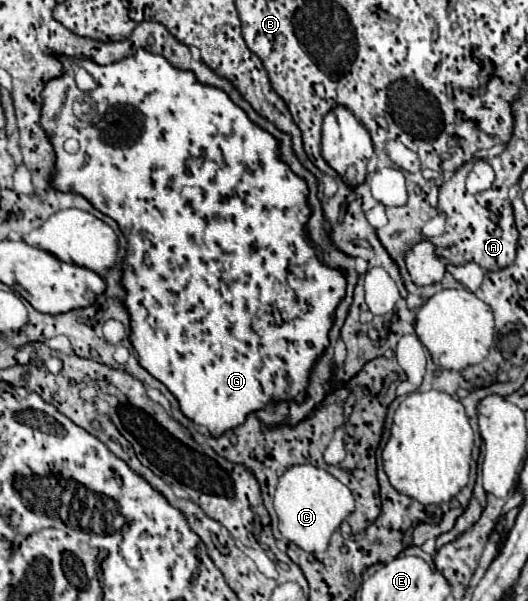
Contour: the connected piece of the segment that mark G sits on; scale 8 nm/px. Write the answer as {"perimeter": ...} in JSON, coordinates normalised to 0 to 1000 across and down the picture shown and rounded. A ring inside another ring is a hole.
{"perimeter":[[[267,83],[267,87],[259,87],[256,93],[244,93],[244,97],[229,100],[229,103],[214,103],[214,106],[203,106],[203,110],[188,110],[188,106],[176,103],[176,100],[146,100],[146,97],[142,97],[138,103],[142,103],[146,110],[157,110],[157,113],[180,130],[184,146],[169,153],[169,163],[165,163],[165,156],[146,153],[146,146],[138,146],[138,153],[131,153],[131,156],[123,156],[123,150],[116,148],[112,148],[112,153],[93,153],[97,146],[108,146],[108,143],[112,143],[112,133],[119,133],[119,130],[131,133],[131,140],[142,140],[138,123],[131,126],[131,113],[123,113],[119,126],[93,133],[89,143],[85,143],[85,150],[81,150],[81,176],[76,206],[93,226],[93,233],[106,258],[104,278],[108,280],[104,280],[104,286],[97,296],[97,309],[116,319],[140,319],[138,313],[146,313],[146,323],[161,326],[188,353],[210,359],[210,363],[225,373],[229,386],[233,386],[237,396],[241,396],[241,421],[233,434],[233,449],[237,449],[237,453],[233,453],[231,468],[237,483],[241,483],[241,499],[237,499],[237,506],[241,506],[244,522],[248,522],[248,572],[252,572],[252,579],[256,579],[256,586],[259,586],[259,592],[263,592],[263,606],[267,606],[286,626],[294,626],[297,632],[305,632],[305,636],[331,656],[331,662],[339,666],[343,686],[347,686],[354,696],[362,696],[373,709],[396,712],[403,725],[419,725],[419,719],[426,719],[426,715],[434,715],[434,712],[445,712],[449,705],[456,705],[456,699],[464,699],[464,692],[468,692],[472,686],[483,686],[487,679],[502,679],[502,672],[509,672],[509,666],[517,666],[517,659],[525,659],[525,666],[559,666],[559,669],[570,669],[570,666],[578,662],[578,646],[581,646],[581,639],[585,639],[585,616],[589,616],[589,609],[597,606],[597,599],[612,589],[616,576],[623,572],[619,556],[623,556],[623,549],[627,549],[627,542],[631,542],[631,522],[634,522],[634,512],[638,512],[642,499],[653,493],[653,459],[650,459],[646,449],[631,449],[631,446],[612,443],[612,436],[600,429],[600,419],[589,416],[585,403],[578,399],[578,373],[581,373],[581,363],[585,363],[585,343],[581,343],[581,333],[578,333],[578,329],[581,329],[581,306],[578,306],[566,293],[559,293],[559,290],[547,283],[544,273],[536,273],[536,270],[525,263],[525,240],[528,240],[528,236],[525,236],[513,223],[506,223],[502,216],[494,216],[491,210],[483,210],[483,206],[468,196],[468,190],[464,190],[453,176],[445,176],[445,173],[438,170],[438,163],[434,163],[422,150],[403,146],[403,143],[377,140],[373,130],[366,126],[366,120],[350,120],[350,116],[328,113],[309,93],[294,93],[294,90],[282,90],[282,87]],[[146,163],[165,163],[165,166],[176,163],[176,173],[184,173],[184,193],[169,193],[169,196],[157,200],[161,186],[142,186],[142,190],[138,190],[138,173],[131,173],[131,166],[146,166]],[[172,303],[195,303],[195,326],[172,326]],[[532,616],[540,616],[544,626],[551,626],[551,629],[513,629],[517,619],[521,619],[521,626],[528,626],[525,619],[532,619]]]}

